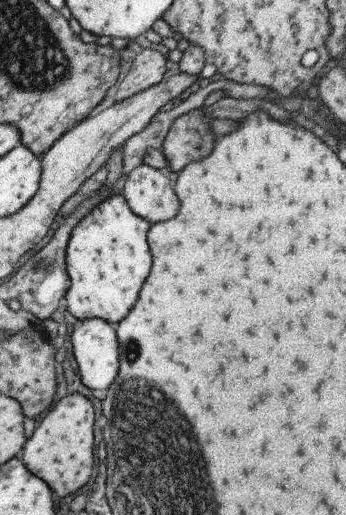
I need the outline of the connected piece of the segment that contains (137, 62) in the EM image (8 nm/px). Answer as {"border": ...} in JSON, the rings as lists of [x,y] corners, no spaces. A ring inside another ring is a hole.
{"border":[[[152,46],[142,50],[132,60],[126,76],[116,84],[111,92],[114,102],[130,98],[160,82],[163,79],[162,74],[166,70],[167,62],[162,53],[156,49],[153,50]]]}

